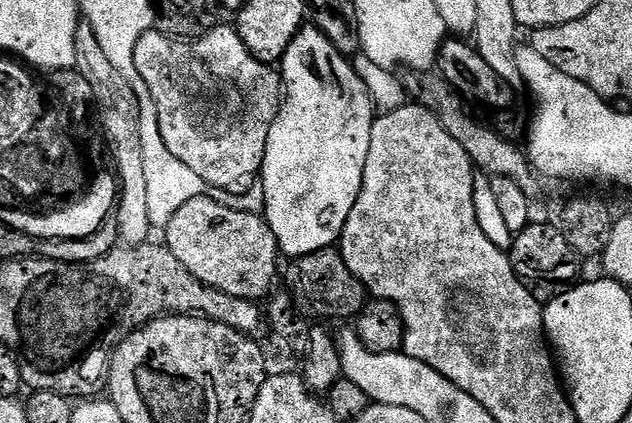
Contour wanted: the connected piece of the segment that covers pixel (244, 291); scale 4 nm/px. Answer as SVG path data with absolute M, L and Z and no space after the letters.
M194 197L194 201L186 201L186 205L182 205L182 209L178 209L178 213L174 213L174 217L167 225L166 234L168 234L166 245L170 249L170 253L174 253L174 257L178 257L178 261L182 265L186 265L186 269L190 269L190 273L194 273L194 277L198 277L198 281L202 281L206 285L210 285L222 293L230 293L230 297L260 301L260 298L262 298L264 294L263 299L273 290L272 282L274 282L275 279L277 282L278 267L276 271L276 262L278 262L279 259L282 259L282 252L280 246L276 244L274 233L270 229L270 225L268 224L267 219L264 218L263 214L255 215L254 213L246 213L245 211L239 211L237 207L227 207L213 199Z

